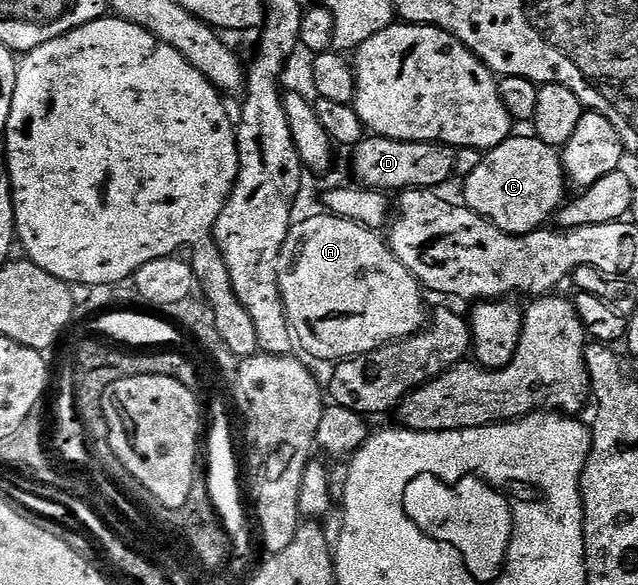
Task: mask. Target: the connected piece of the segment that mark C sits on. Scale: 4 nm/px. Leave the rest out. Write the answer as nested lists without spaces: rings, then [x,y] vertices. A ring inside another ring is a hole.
[[[509,137],[502,145],[493,147],[483,156],[478,169],[474,169],[474,173],[470,173],[463,180],[464,199],[462,198],[462,203],[471,211],[478,212],[481,218],[487,219],[498,230],[510,235],[526,235],[543,228],[560,210],[566,199],[566,194],[564,195],[566,176],[562,155],[557,148],[546,145],[541,139],[535,137],[516,138]]]

